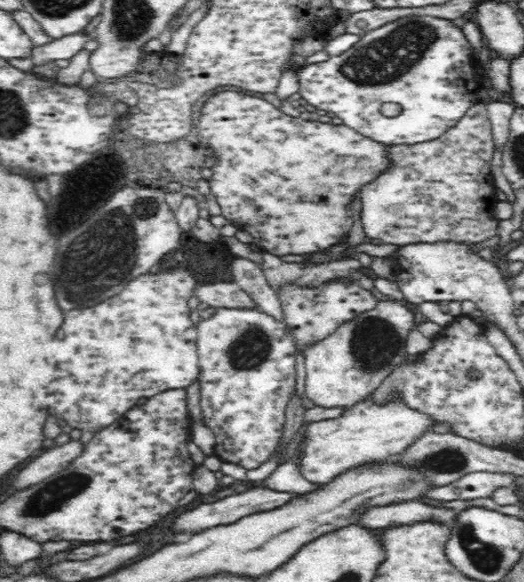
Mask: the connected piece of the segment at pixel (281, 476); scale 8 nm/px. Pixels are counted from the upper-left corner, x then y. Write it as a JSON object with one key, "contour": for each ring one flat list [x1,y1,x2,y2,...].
{"contour":[[287,458,261,482,261,488,271,488,279,492,292,492,294,494,306,495,317,490,318,484,313,484,303,478,295,458]]}

